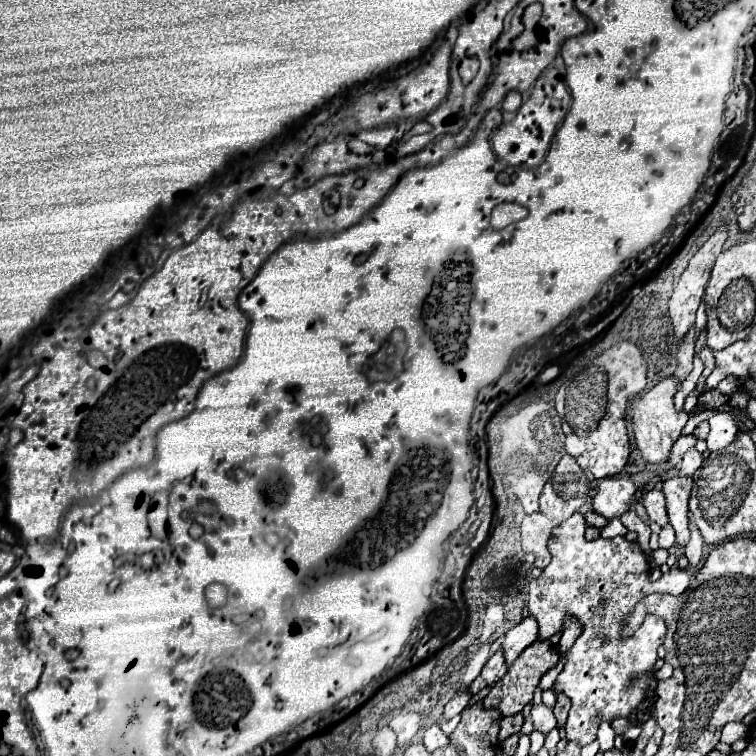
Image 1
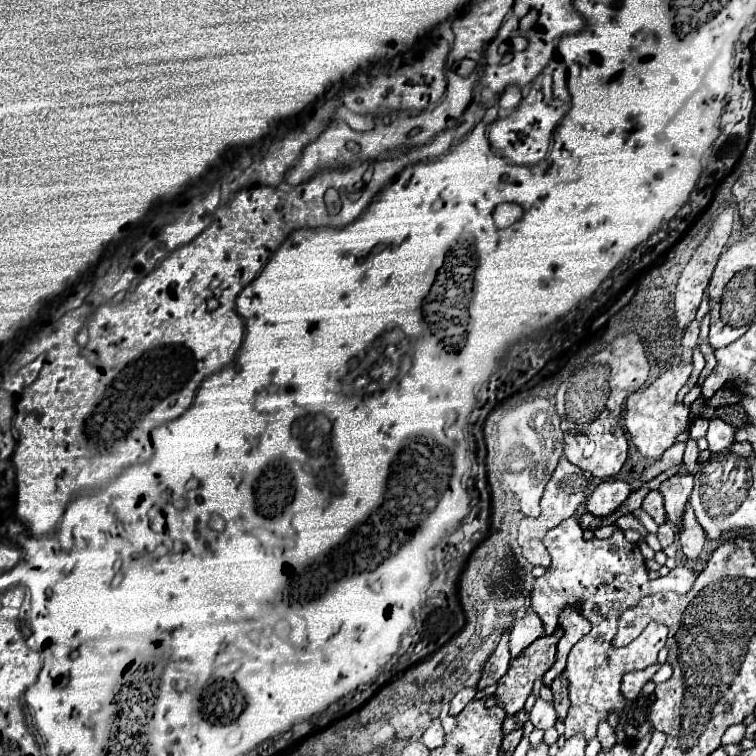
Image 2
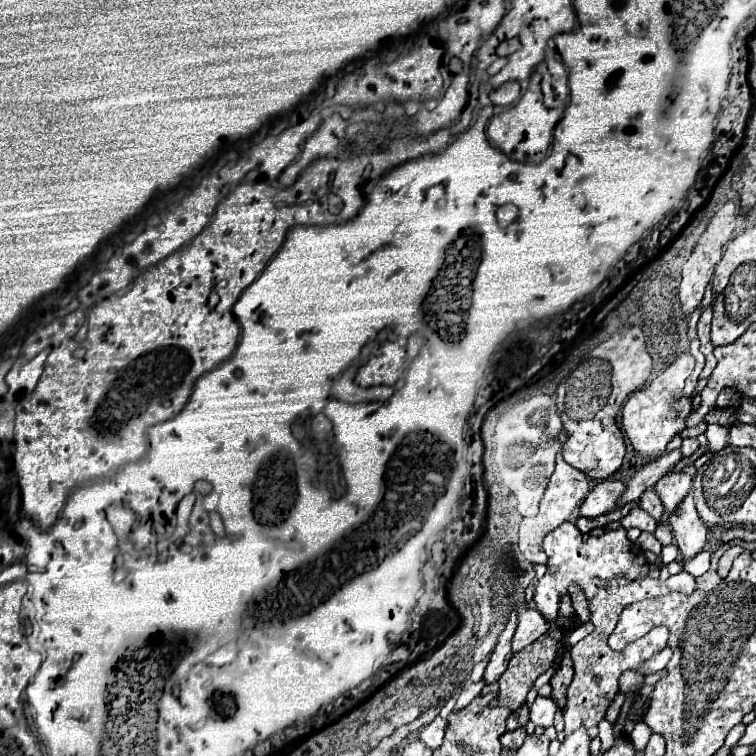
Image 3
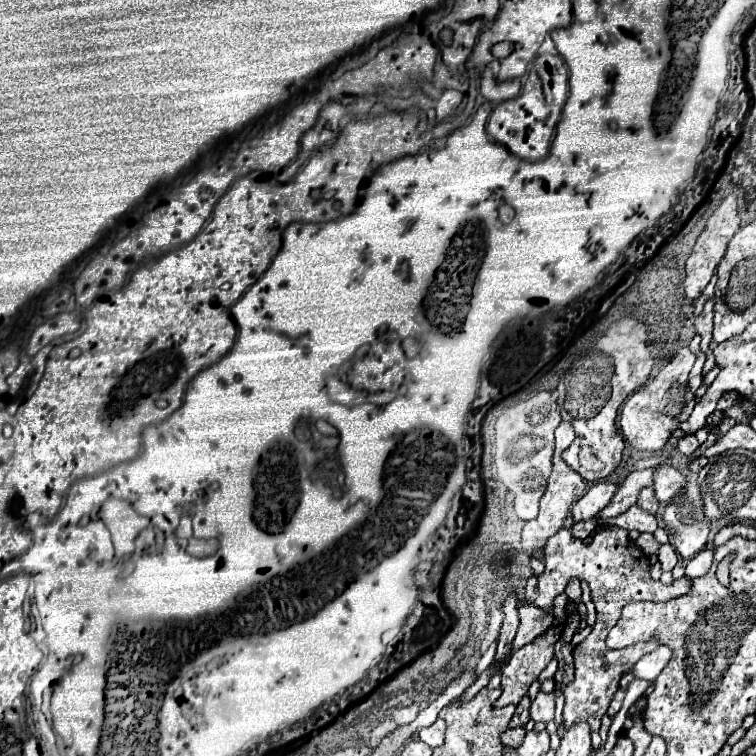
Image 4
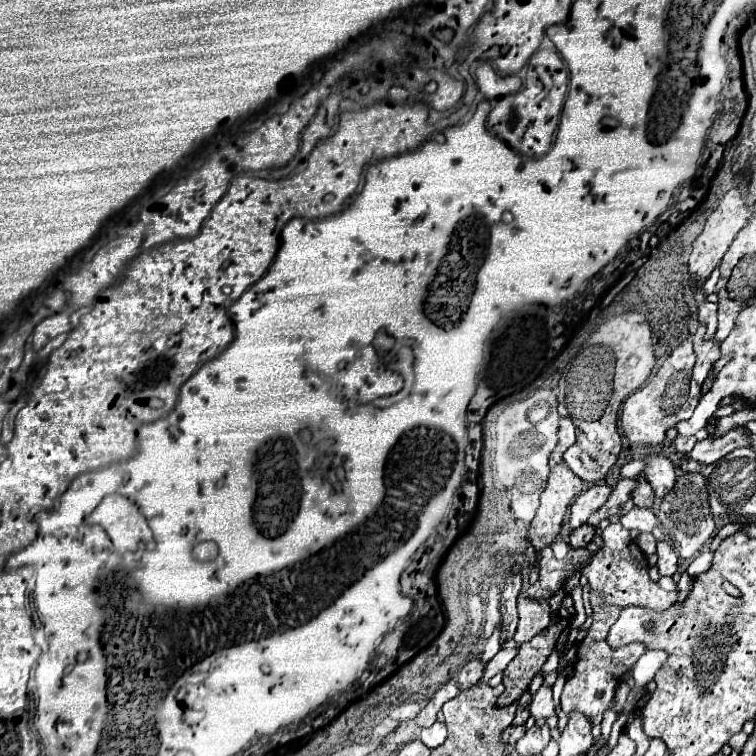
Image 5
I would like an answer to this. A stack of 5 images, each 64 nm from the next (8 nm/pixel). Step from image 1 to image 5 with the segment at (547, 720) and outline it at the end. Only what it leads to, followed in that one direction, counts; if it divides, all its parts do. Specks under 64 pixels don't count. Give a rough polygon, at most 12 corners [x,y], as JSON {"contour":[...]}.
{"contour":[[542,684],[534,694],[530,712],[534,718],[554,716],[552,688]]}

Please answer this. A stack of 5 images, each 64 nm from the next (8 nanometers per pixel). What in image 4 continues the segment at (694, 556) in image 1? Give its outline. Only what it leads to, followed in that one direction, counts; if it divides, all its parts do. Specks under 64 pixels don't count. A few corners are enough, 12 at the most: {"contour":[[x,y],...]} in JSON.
{"contour":[[696,474],[660,516],[684,560],[704,548],[710,522]]}

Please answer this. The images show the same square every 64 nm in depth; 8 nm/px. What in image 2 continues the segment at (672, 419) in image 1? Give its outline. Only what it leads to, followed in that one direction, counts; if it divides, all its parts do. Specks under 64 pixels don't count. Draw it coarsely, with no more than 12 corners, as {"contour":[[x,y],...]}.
{"contour":[[692,364],[672,366],[628,396],[624,426],[658,460],[690,426],[678,402]]}

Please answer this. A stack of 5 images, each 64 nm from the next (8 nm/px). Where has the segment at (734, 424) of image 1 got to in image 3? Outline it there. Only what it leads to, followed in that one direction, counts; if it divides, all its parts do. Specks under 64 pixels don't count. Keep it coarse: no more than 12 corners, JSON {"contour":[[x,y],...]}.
{"contour":[[710,424],[706,430],[710,452],[724,448],[724,426]]}

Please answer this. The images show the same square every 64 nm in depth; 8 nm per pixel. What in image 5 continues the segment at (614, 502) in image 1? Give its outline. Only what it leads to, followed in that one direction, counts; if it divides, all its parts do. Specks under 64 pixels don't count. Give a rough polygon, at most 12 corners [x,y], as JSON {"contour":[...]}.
{"contour":[[594,484],[570,506],[570,530],[586,524],[612,488]]}

